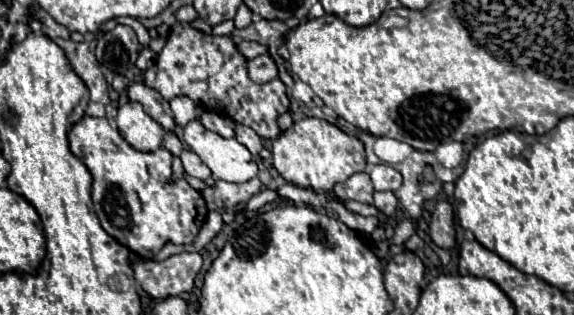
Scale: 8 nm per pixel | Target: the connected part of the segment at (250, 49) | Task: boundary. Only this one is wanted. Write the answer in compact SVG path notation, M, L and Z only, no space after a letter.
M240 40L240 42L236 44L236 48L238 48L238 52L240 52L244 58L248 58L248 60L252 60L252 58L256 58L256 56L260 56L260 54L266 52L266 46L264 46L264 44L246 42L246 40Z

